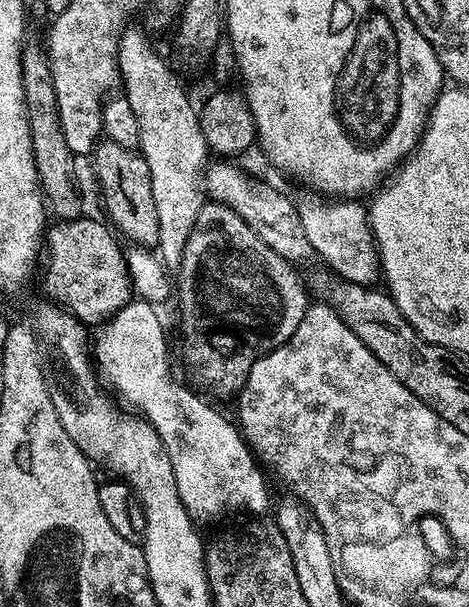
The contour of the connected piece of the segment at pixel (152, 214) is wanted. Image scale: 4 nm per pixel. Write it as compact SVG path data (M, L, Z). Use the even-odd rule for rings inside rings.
M107 140L97 145L95 158L96 174L104 189L104 206L112 217L111 225L121 235L124 233L133 247L155 248L158 244L158 208L154 208L154 192L150 188L150 168L146 168L146 160L136 150L122 148L122 144Z

